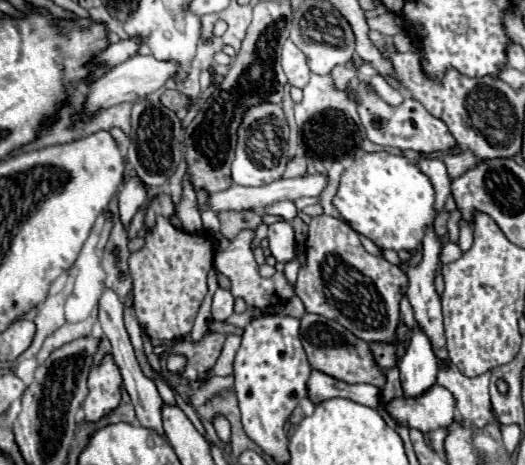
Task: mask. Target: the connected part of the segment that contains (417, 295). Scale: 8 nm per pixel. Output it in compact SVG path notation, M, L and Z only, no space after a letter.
M430 228L430 234L426 234L424 238L424 244L422 244L422 262L420 266L416 268L408 268L408 266L402 266L402 270L408 274L410 278L410 286L408 286L408 302L414 310L414 316L416 316L416 322L418 326L422 326L422 330L426 330L426 334L430 334L430 340L434 342L434 352L438 354L438 358L446 358L446 340L444 340L444 326L442 326L442 306L440 306L440 298L434 290L434 274L436 274L436 268L438 268L438 256L440 256L440 240L436 238L434 230Z

